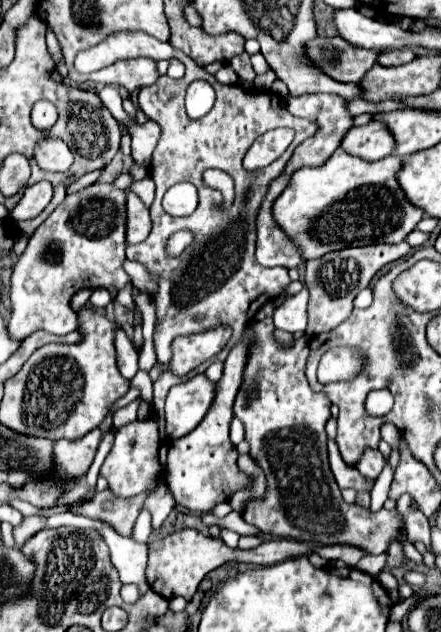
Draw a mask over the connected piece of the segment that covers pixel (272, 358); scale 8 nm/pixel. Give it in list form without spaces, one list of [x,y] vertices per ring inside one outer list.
[[[265,316],[255,326],[255,346],[249,354],[249,362],[245,368],[245,380],[235,398],[235,416],[245,424],[245,440],[251,444],[249,454],[257,460],[257,464],[267,474],[267,494],[261,502],[249,504],[243,512],[243,520],[247,524],[257,526],[265,534],[293,538],[299,542],[317,542],[317,544],[353,544],[359,548],[367,548],[369,554],[381,554],[389,548],[393,540],[399,538],[405,528],[405,518],[397,508],[379,512],[371,512],[359,504],[345,504],[341,500],[341,490],[335,484],[333,474],[329,472],[327,462],[327,434],[325,422],[329,420],[331,402],[327,396],[321,396],[311,390],[305,375],[305,365],[309,356],[309,339],[303,336],[297,339],[293,348],[281,348],[273,340],[273,318]]]

